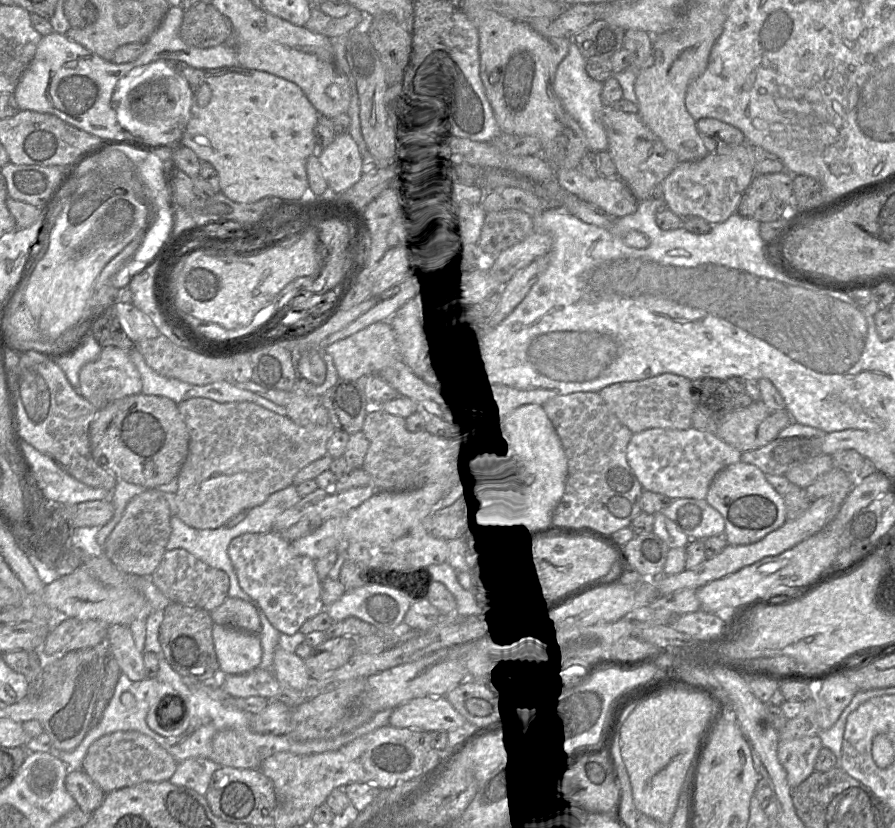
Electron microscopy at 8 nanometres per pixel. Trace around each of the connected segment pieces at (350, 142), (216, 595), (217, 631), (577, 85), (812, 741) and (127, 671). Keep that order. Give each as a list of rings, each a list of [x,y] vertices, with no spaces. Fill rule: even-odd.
[[[349,132],[336,135],[329,146],[317,151],[317,155],[324,178],[335,193],[353,186],[368,167],[376,167],[374,161],[364,160]]]
[[[184,549],[165,551],[151,576],[151,581],[171,603],[198,607],[208,612],[222,605],[228,598],[230,584],[229,577],[224,571],[207,565]]]
[[[225,625],[212,628],[220,675],[239,675],[260,666],[262,648],[258,635]]]
[[[572,41],[568,54],[559,64],[553,82],[555,95],[561,101],[566,112],[571,115],[582,128],[588,145],[588,151],[598,153],[608,150],[608,138],[602,123],[602,114],[606,107],[601,101],[603,83],[592,79],[586,72],[586,59]]]
[[[819,735],[779,742],[778,759],[786,770],[791,788],[798,786],[815,771],[815,761],[822,747]]]
[[[128,625],[108,626],[106,644],[110,655],[118,663],[122,674],[132,681],[146,679],[143,653],[138,651]]]

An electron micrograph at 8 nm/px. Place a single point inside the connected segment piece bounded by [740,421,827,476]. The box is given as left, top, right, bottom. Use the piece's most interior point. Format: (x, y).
(796, 443)

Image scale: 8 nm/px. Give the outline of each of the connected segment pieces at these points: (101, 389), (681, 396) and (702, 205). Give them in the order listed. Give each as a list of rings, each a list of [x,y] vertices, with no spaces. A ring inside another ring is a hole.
[[[102,347],[100,356],[81,368],[79,381],[79,393],[98,410],[116,400],[140,394],[143,387],[140,373],[130,359],[129,351],[118,347]]]
[[[663,373],[638,381],[618,382],[601,389],[598,394],[608,409],[633,434],[651,428],[685,430],[692,427],[695,405],[686,377]]]
[[[743,143],[735,147],[720,147],[715,152],[709,152],[698,161],[680,162],[662,181],[663,200],[667,208],[683,219],[701,217],[711,225],[716,225],[726,221],[732,214],[738,211],[742,196],[751,184],[754,176],[754,152],[752,145]]]

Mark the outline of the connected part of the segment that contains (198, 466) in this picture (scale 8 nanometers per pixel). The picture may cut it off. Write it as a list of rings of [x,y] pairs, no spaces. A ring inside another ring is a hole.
[[[191,398],[179,403],[178,409],[189,431],[190,442],[188,456],[177,476],[176,516],[187,526],[195,529],[220,528],[241,511],[262,505],[270,495],[292,485],[294,477],[300,470],[328,454],[327,442],[336,430],[331,423],[325,426],[300,426],[288,416],[281,416],[252,402],[218,403],[207,398]]]

